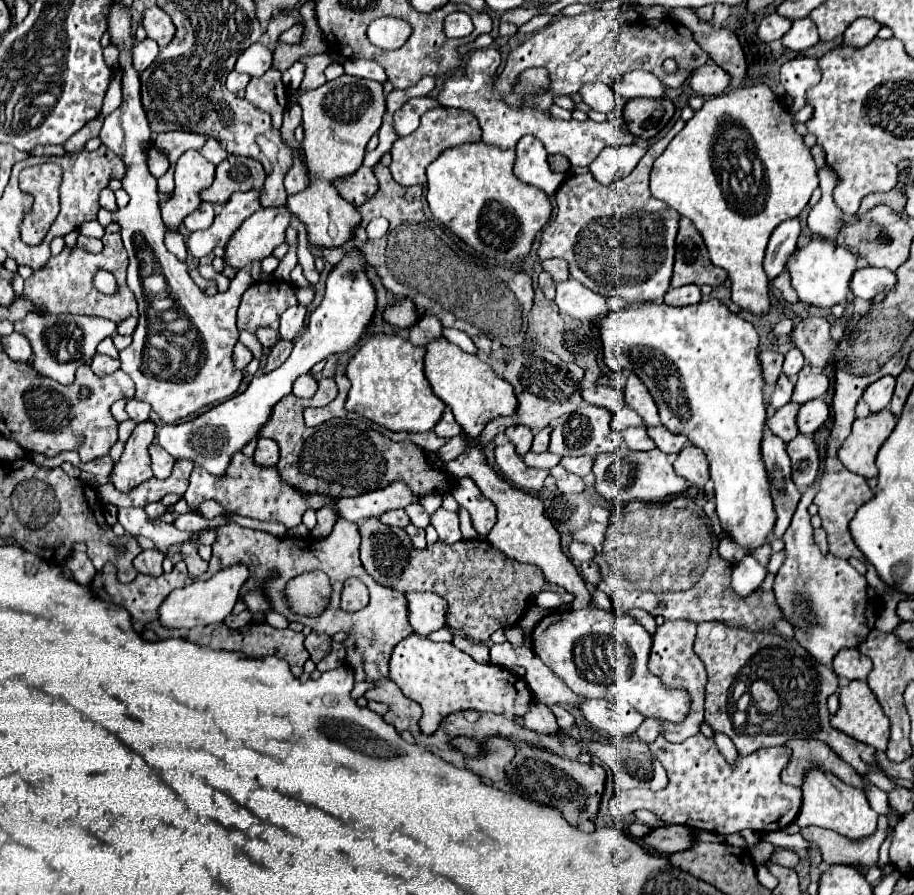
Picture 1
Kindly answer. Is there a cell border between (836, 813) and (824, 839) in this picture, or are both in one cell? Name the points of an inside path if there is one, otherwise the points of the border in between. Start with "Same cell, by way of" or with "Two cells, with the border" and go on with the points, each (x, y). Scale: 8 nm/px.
Two cells, with the border (802, 828), (811, 825), (824, 827), (831, 831), (836, 831), (849, 841), (857, 842), (875, 834), (878, 825), (878, 815)

